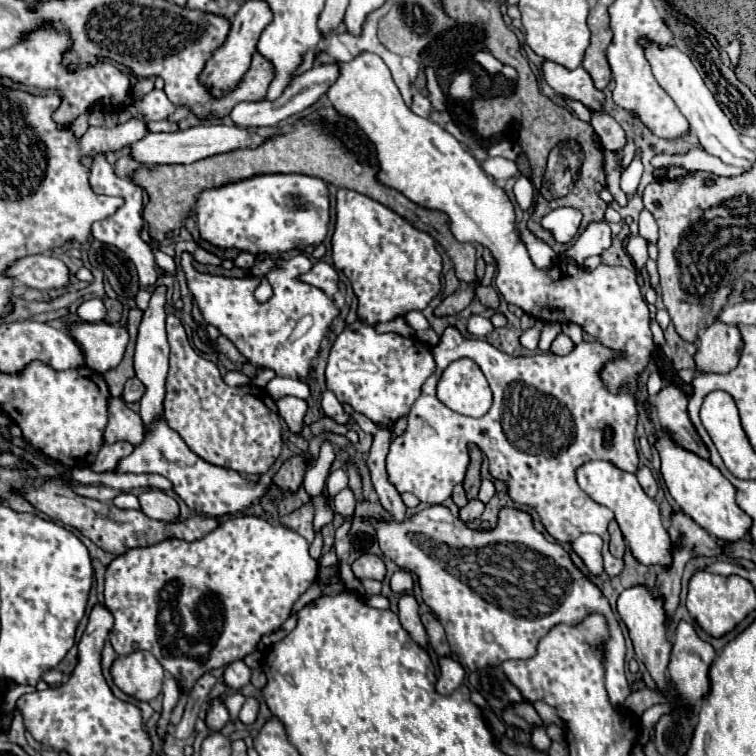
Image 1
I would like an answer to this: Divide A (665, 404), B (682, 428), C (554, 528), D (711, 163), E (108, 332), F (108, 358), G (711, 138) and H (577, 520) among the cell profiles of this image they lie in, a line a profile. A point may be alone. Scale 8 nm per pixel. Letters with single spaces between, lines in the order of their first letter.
A B
C H
D
E F
G

